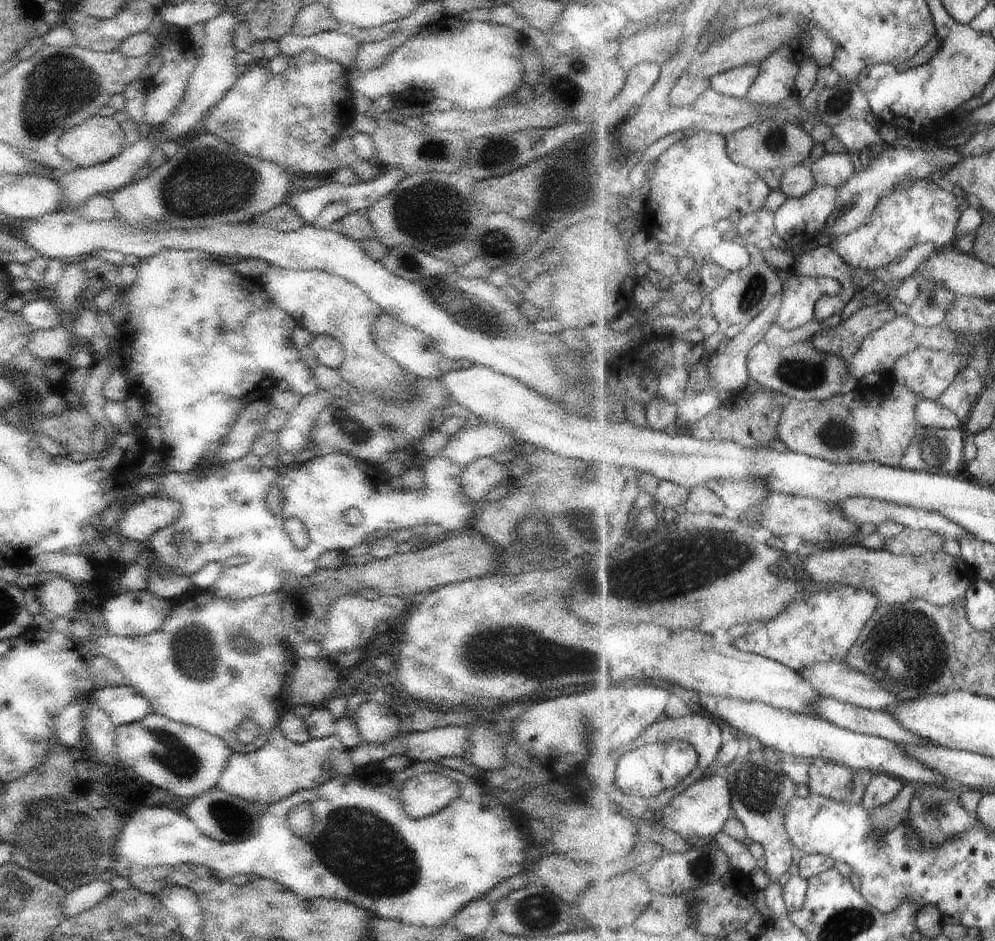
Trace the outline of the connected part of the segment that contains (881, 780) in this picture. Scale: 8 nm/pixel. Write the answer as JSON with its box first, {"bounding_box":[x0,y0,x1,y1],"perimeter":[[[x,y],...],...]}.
{"bounding_box":[862,772,908,811],"perimeter":[[[886,772],[877,773],[872,784],[868,785],[862,804],[871,811],[882,808],[882,806],[890,804],[892,800],[896,800],[906,785],[908,782],[901,777],[892,776]]]}

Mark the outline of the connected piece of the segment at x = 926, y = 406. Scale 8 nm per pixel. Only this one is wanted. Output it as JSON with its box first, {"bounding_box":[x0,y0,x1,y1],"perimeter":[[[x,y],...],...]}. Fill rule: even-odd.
{"bounding_box":[916,399,964,429],"perimeter":[[[934,399],[920,401],[916,412],[922,428],[960,429],[964,427],[964,422],[953,410]]]}

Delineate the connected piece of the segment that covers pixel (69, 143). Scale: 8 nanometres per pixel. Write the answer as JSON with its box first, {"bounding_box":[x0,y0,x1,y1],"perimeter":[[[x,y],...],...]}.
{"bounding_box":[57,115,126,168],"perimeter":[[[101,115],[67,130],[57,144],[60,154],[80,168],[108,162],[126,147],[125,132],[120,123],[113,117]]]}

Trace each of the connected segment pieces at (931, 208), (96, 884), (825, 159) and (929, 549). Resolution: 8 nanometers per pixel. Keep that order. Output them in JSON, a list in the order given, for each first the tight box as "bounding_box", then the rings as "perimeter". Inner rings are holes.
[{"bounding_box":[830,177,960,272],"perimeter":[[[938,177],[918,179],[907,190],[902,188],[884,195],[869,223],[849,234],[838,236],[830,246],[854,268],[874,272],[898,263],[904,258],[903,254],[916,244],[934,242],[940,248],[951,244],[956,238],[960,215],[956,196],[939,184]]]},{"bounding_box":[61,878,114,920],"perimeter":[[[100,878],[87,885],[79,886],[76,890],[68,893],[68,896],[64,899],[63,909],[61,910],[64,920],[94,908],[101,900],[104,900],[113,892],[114,890],[112,890],[110,884]]]},{"bounding_box":[810,153,856,187],"perimeter":[[[825,153],[820,160],[810,166],[813,168],[817,184],[839,187],[856,172],[852,154]]]},{"bounding_box":[884,527,947,555],"perimeter":[[[907,527],[898,536],[890,537],[884,550],[903,555],[925,555],[944,551],[947,538],[933,530]]]}]

